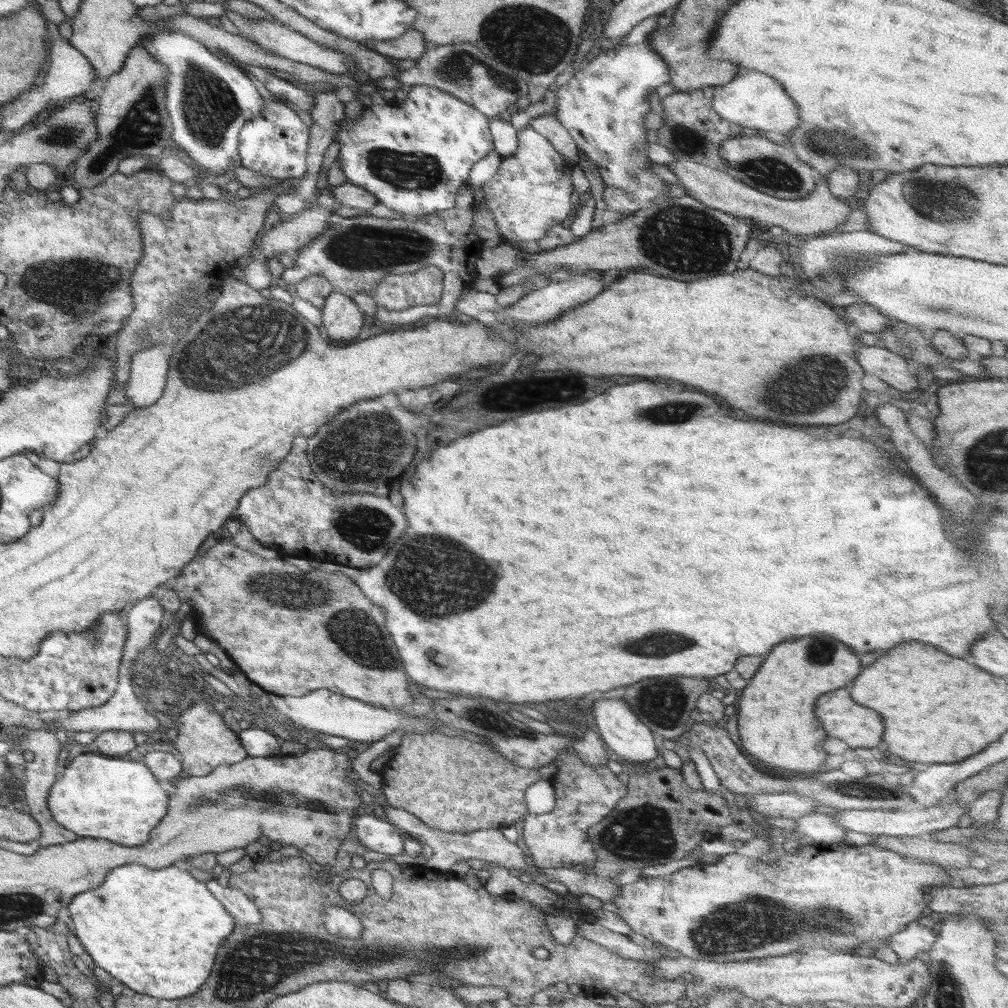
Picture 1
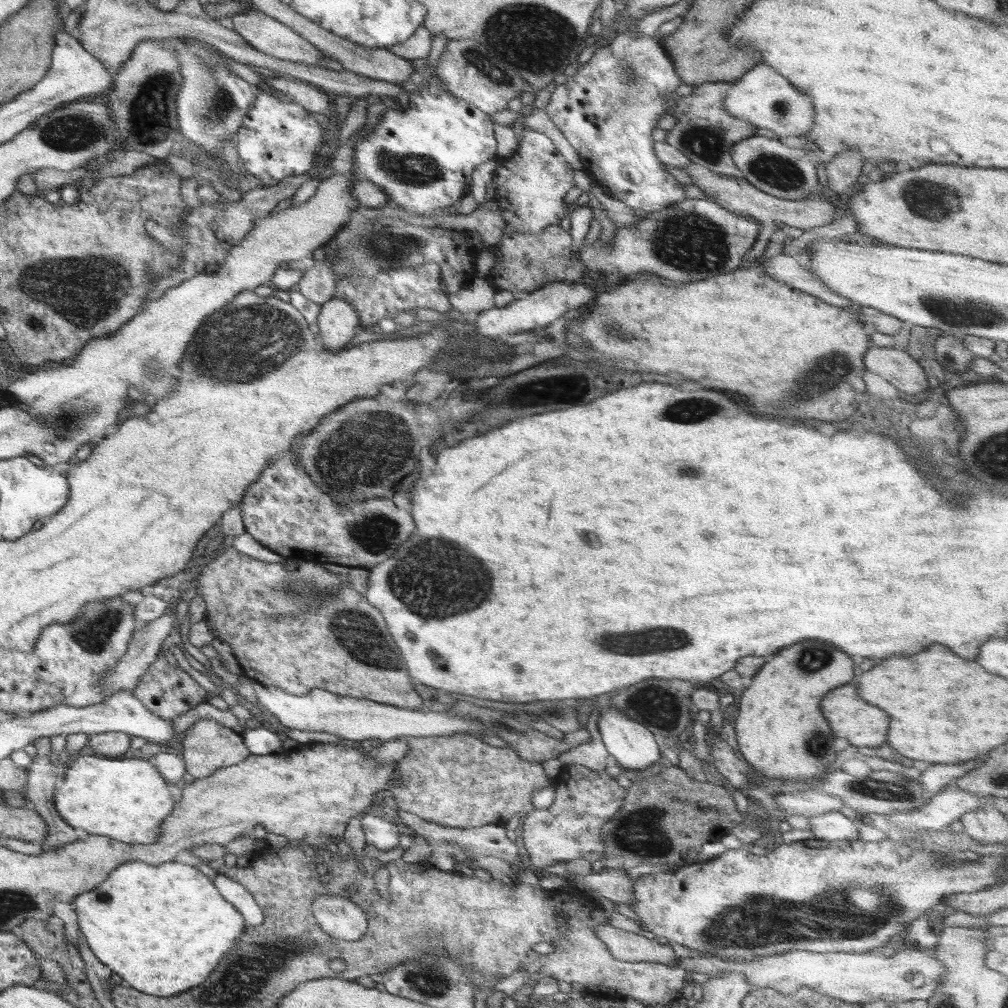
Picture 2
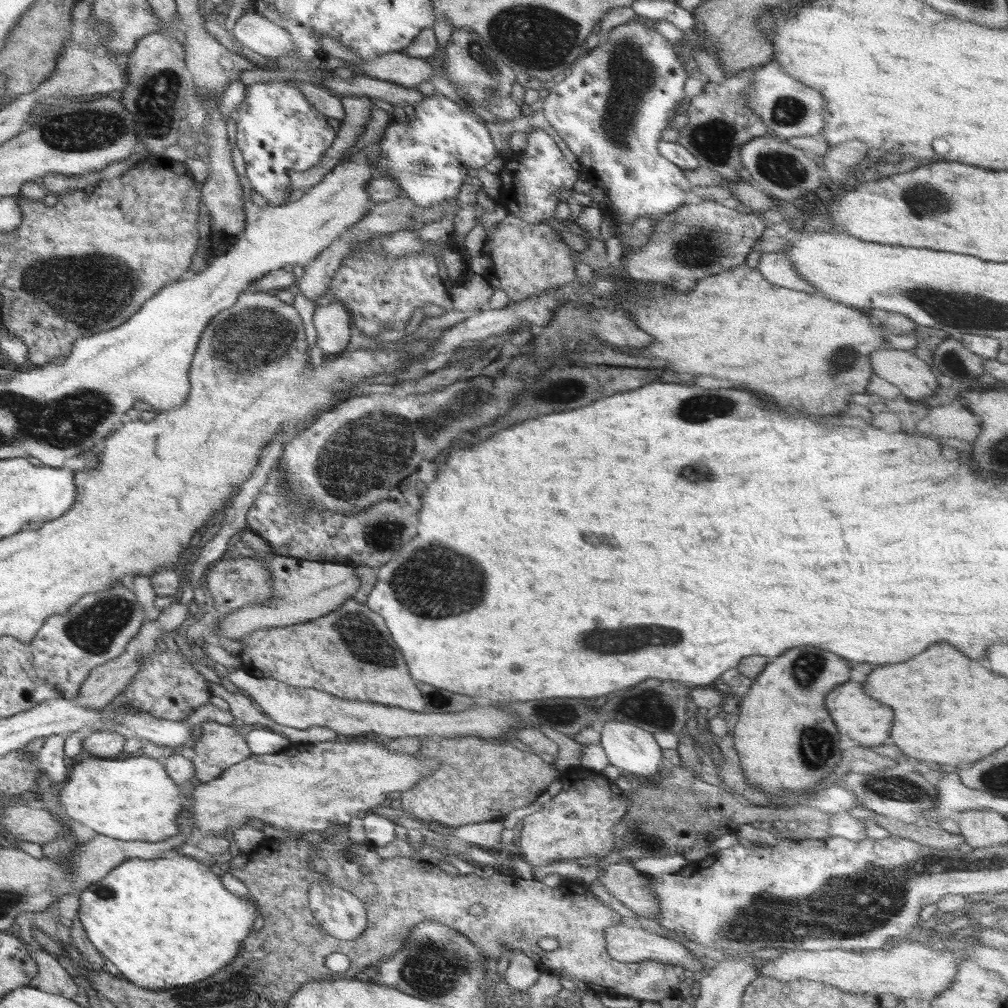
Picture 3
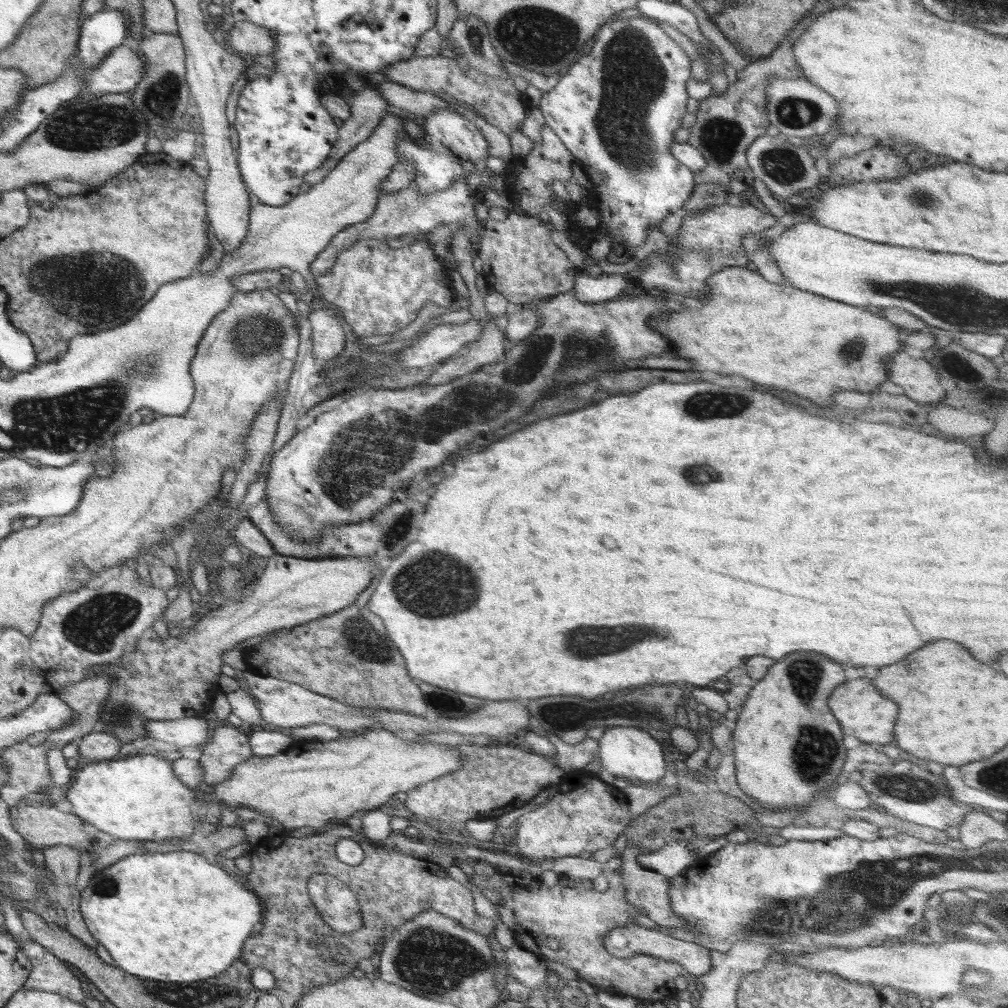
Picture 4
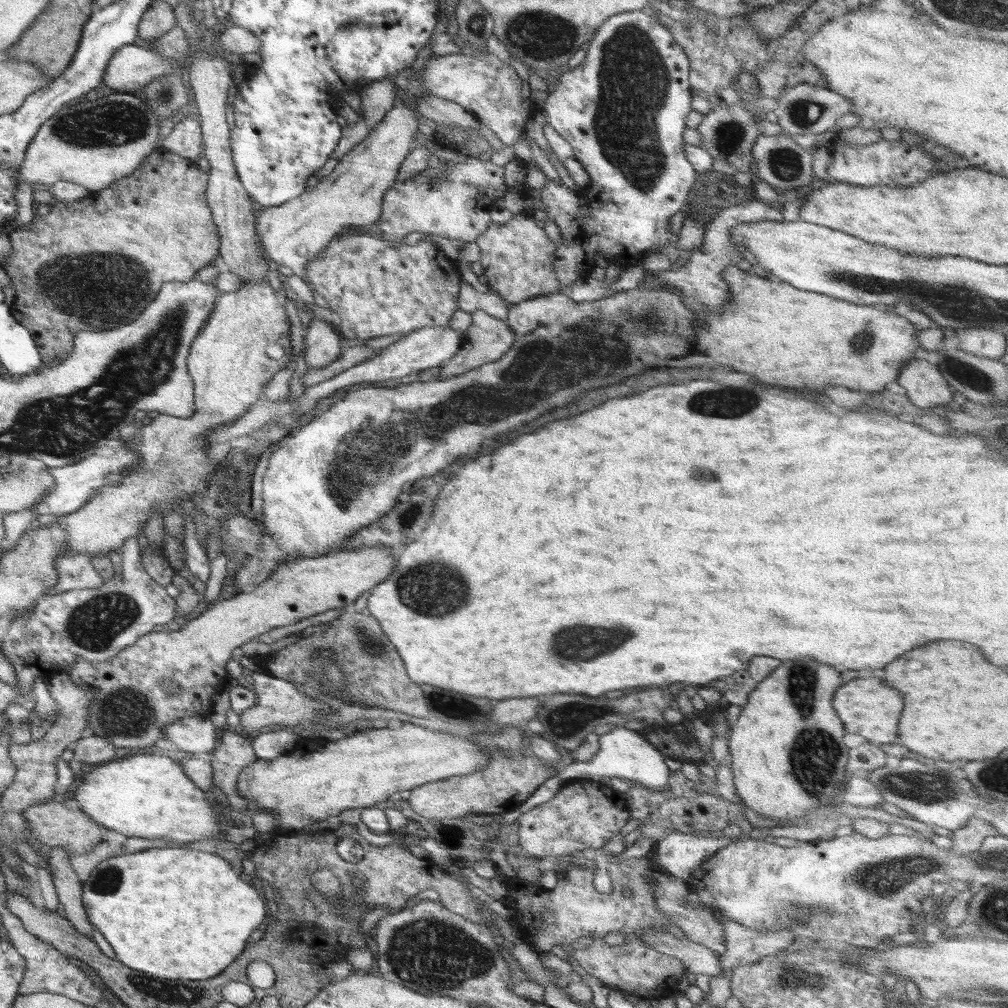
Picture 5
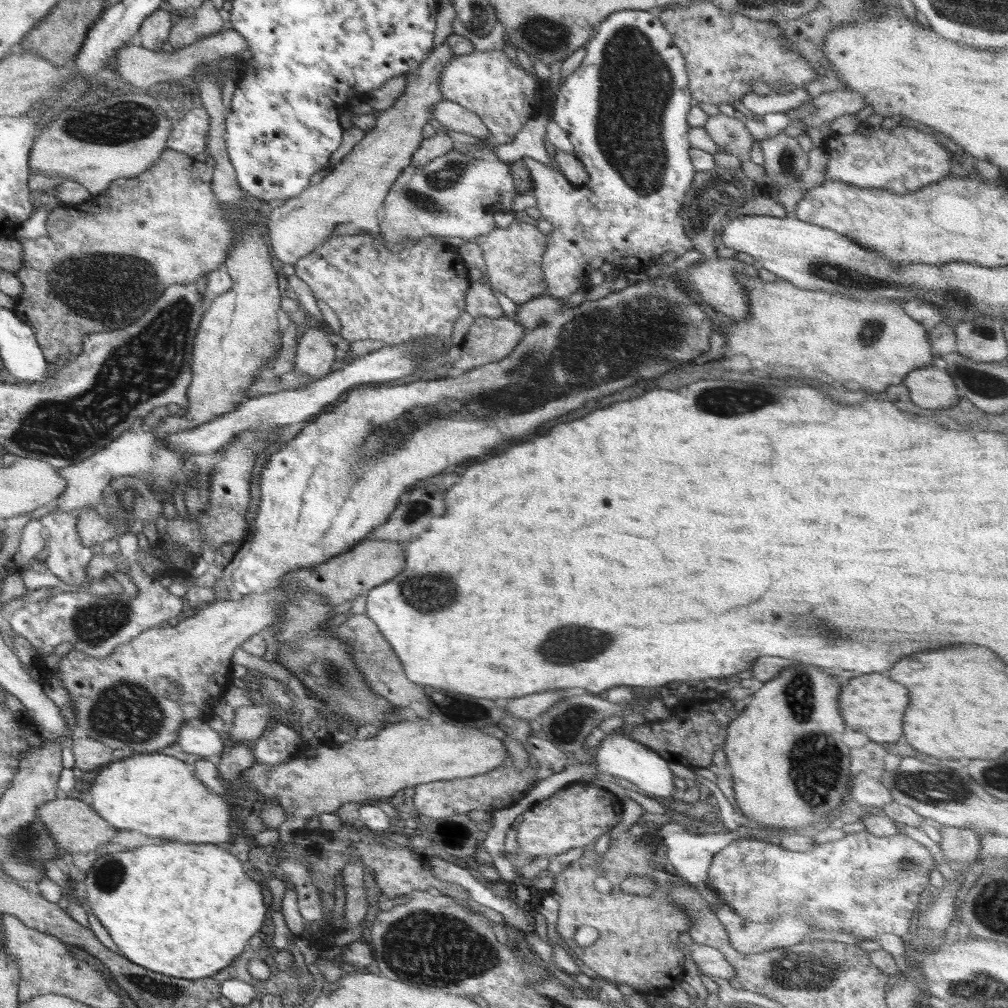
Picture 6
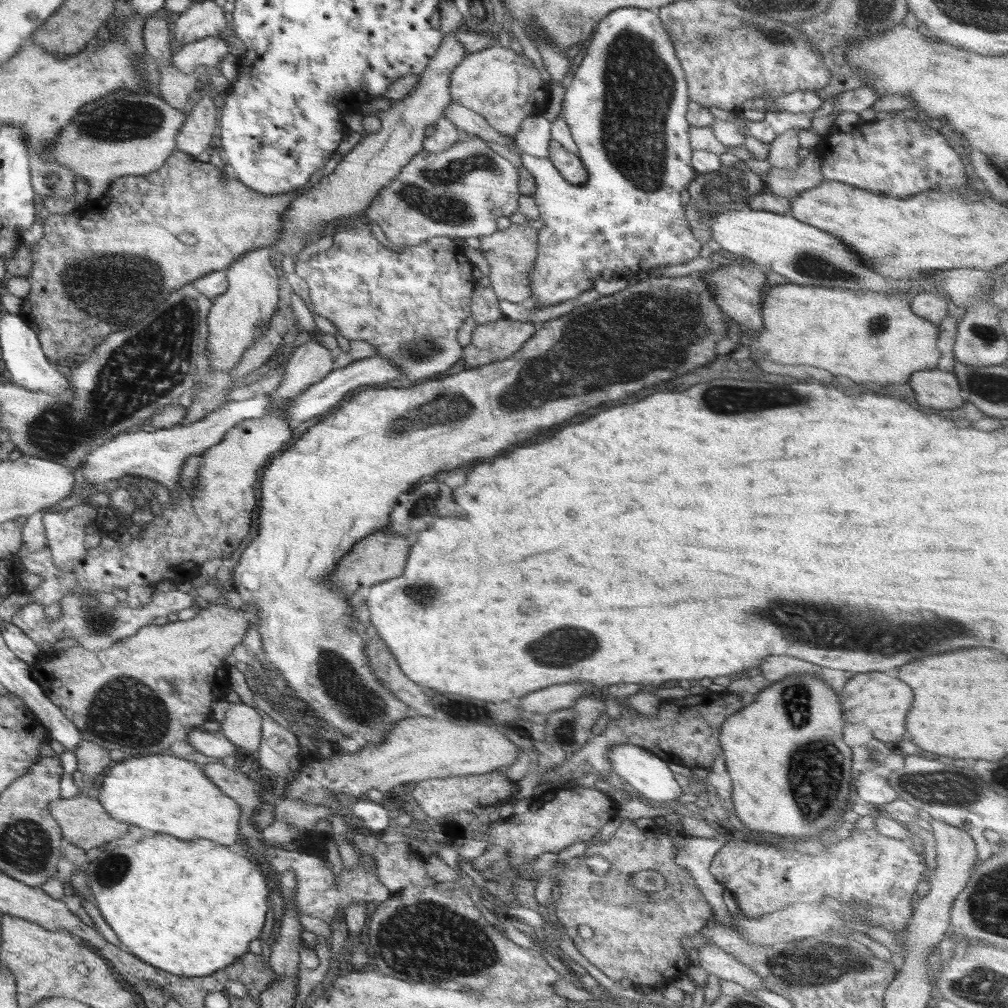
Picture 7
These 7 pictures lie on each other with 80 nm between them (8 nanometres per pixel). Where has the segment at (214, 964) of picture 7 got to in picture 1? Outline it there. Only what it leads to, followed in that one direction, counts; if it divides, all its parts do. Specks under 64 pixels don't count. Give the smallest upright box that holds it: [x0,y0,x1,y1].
[69,863,234,1000]

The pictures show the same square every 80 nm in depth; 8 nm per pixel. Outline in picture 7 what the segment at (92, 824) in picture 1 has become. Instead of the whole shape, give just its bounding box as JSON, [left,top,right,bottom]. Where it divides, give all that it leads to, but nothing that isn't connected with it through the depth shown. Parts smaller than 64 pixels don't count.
[97,755,240,846]

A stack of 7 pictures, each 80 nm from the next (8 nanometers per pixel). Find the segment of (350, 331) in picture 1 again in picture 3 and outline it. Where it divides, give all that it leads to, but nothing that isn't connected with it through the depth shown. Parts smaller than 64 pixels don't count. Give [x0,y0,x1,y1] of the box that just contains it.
[313,300,352,357]

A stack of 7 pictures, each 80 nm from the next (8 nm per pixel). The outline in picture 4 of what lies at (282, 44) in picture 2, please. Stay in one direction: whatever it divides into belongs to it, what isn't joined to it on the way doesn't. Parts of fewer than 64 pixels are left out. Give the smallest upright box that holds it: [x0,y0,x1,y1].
[227,21,276,58]

